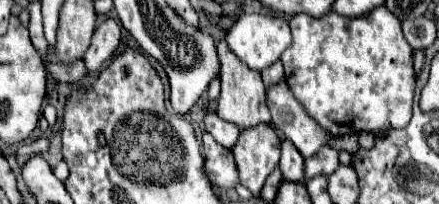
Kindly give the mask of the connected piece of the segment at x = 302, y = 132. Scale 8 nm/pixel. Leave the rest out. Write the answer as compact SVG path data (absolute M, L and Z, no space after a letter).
M279 81L271 87L267 87L267 107L271 111L271 117L273 117L273 123L277 129L281 129L281 133L299 149L299 153L307 159L311 155L315 155L325 143L333 145L335 149L347 149L349 153L355 153L359 149L359 143L357 143L357 135L347 135L347 137L339 137L339 139L333 139L329 137L329 133L315 125L315 121L311 121L311 117L307 117L307 111L303 109L303 105L299 105L299 101L295 101L295 95L291 93L289 85L285 81Z

